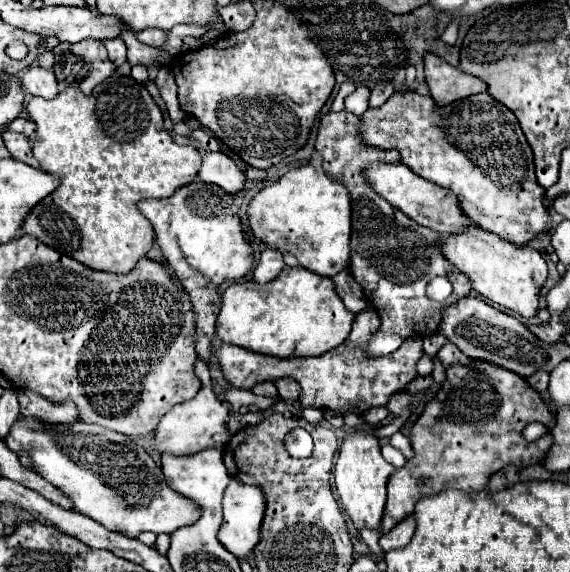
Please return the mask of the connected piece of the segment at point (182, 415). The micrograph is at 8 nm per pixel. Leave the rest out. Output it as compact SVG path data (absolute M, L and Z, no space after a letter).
M198 358L198 362L196 362L196 374L202 380L200 392L192 400L174 406L160 420L160 426L158 426L156 436L154 436L154 448L158 454L168 452L174 456L188 456L188 454L196 454L196 452L206 450L206 448L222 450L226 446L226 442L230 440L230 430L228 430L230 410L218 400L214 388L212 388L212 378L210 378L208 366L202 362L202 358Z

